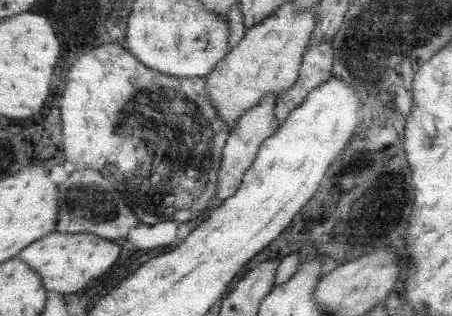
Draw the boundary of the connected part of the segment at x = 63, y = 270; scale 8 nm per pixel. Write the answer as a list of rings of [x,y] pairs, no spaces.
[[[59,231],[45,236],[43,240],[39,240],[37,244],[31,244],[21,251],[21,259],[27,264],[33,264],[33,268],[37,268],[37,272],[41,272],[41,276],[45,276],[45,286],[52,294],[59,293],[73,298],[78,296],[77,292],[87,288],[87,284],[93,278],[103,276],[121,256],[121,246],[117,246],[115,242],[109,242],[105,238],[99,238],[95,234],[89,232],[81,232],[81,234],[59,234]]]

